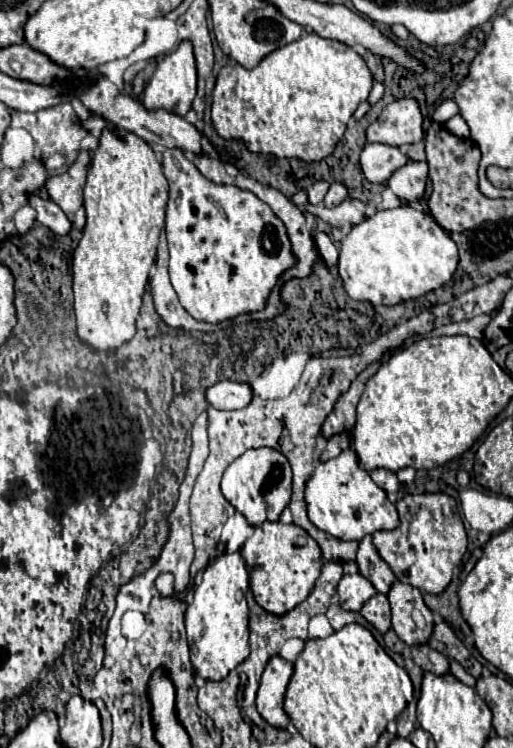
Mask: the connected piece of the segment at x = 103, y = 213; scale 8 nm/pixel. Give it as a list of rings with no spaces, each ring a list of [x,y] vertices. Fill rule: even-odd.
[[[119,127],[103,129],[99,145],[91,157],[91,167],[85,183],[85,211],[87,225],[83,237],[72,254],[73,293],[75,293],[75,315],[77,333],[81,341],[89,343],[93,349],[115,349],[135,335],[135,319],[141,309],[141,299],[145,285],[149,281],[149,269],[155,261],[155,251],[159,243],[159,233],[165,225],[165,205],[167,205],[167,179],[161,171],[161,163],[155,157],[151,145],[141,137],[127,133]],[[107,303],[107,313],[101,305]]]

